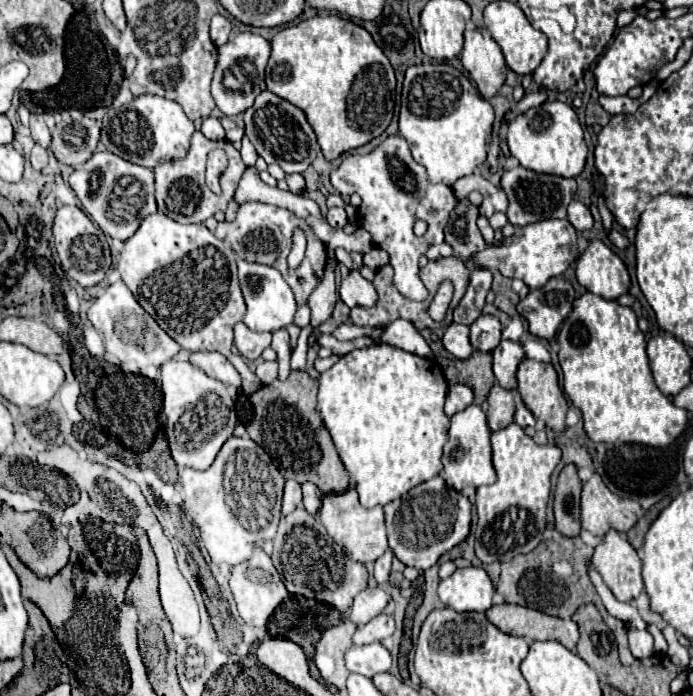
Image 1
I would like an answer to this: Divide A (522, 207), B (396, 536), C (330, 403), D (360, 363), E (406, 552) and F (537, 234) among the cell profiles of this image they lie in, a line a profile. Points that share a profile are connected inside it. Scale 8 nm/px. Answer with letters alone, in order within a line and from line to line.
A
B E
C D
F

